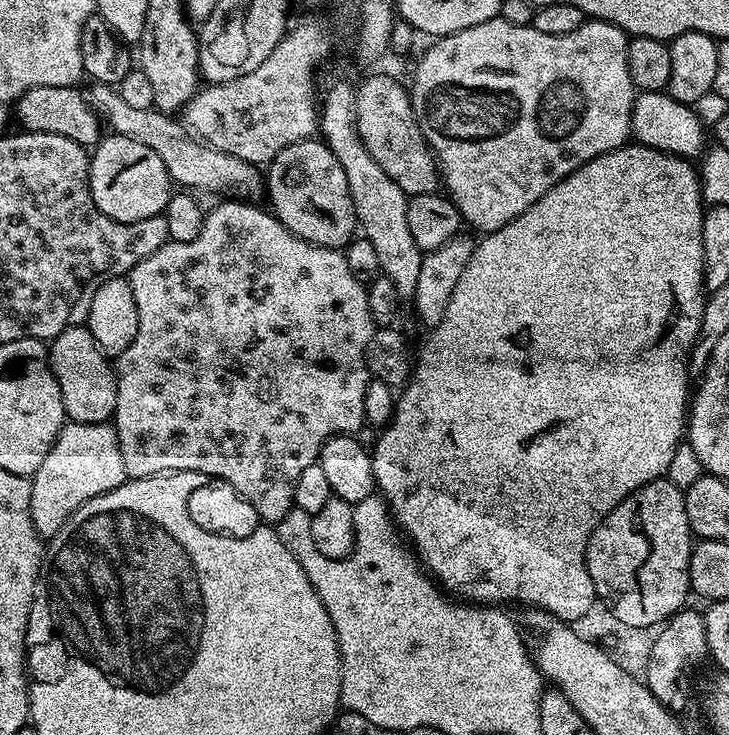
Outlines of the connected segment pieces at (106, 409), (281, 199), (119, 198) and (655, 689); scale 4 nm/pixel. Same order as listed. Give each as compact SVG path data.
M87 326L62 330L50 344L52 373L62 394L64 415L73 424L103 424L116 414L116 373Z
M320 138L299 140L274 157L266 168L270 211L298 238L323 248L343 249L357 231L356 211L342 162Z
M108 134L95 145L94 151L90 156L88 166L88 177L90 178L90 190L98 210L106 214L106 218L114 218L118 222L142 222L142 218L154 218L161 215L168 204L168 200L174 194L172 179L168 177L166 166L150 146L142 146L134 138Z
M681 610L664 624L662 634L653 642L653 653L650 654L646 683L648 689L662 702L662 706L673 713L680 711L688 704L692 696L692 671L696 664L706 660L708 643L703 615L699 611Z

